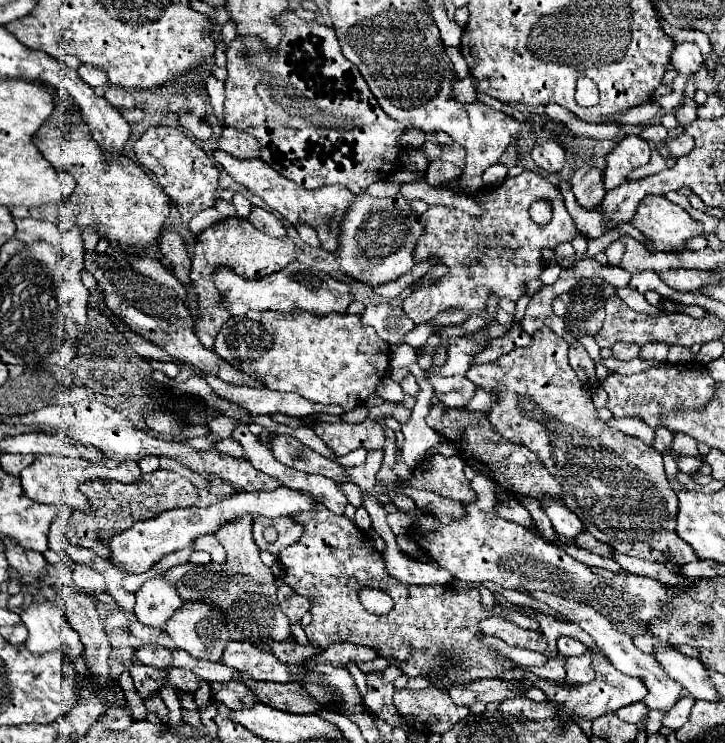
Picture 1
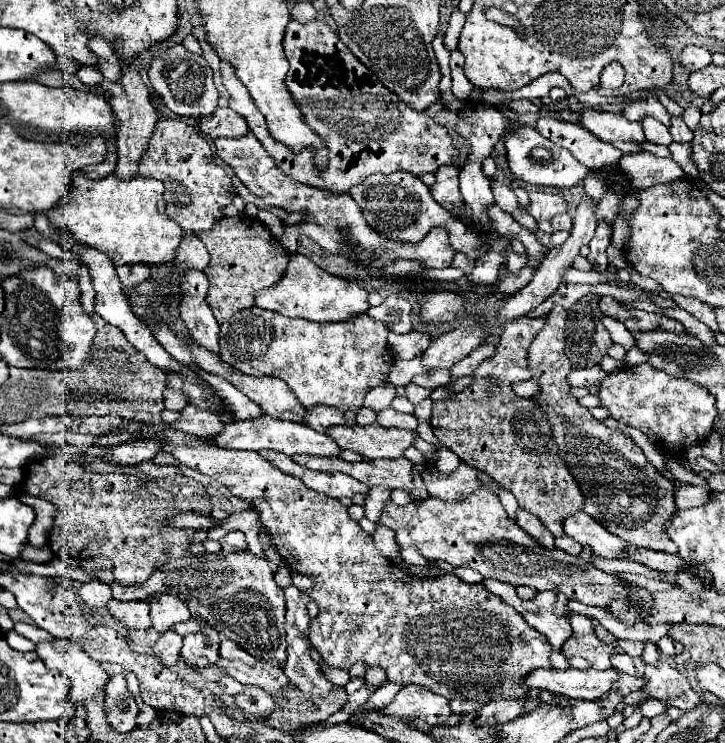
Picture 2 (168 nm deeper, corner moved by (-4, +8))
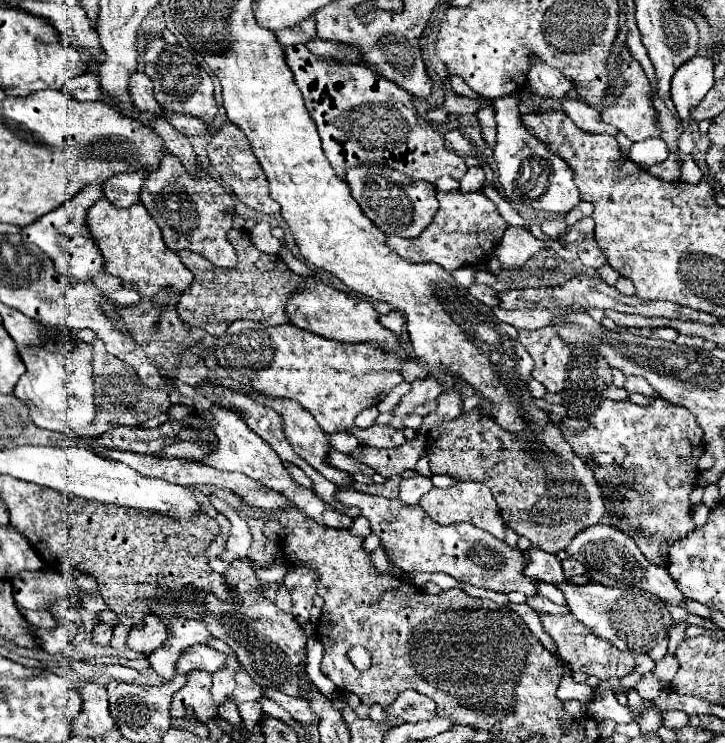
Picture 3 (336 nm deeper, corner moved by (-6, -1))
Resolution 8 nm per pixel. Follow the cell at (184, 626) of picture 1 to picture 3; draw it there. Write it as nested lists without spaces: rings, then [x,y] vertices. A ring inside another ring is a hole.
[[[190,671],[186,685],[174,693],[172,705],[170,705],[170,717],[172,719],[186,719],[192,717],[200,723],[208,723],[218,715],[218,705],[212,699],[210,687],[212,687],[212,673],[208,671]]]

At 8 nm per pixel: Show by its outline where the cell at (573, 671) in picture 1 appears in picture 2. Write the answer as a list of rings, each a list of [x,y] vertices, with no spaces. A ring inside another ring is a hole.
[[[570,614],[570,624],[572,624],[572,638],[568,638],[562,646],[564,656],[582,656],[584,660],[590,662],[594,670],[608,670],[612,668],[610,656],[614,652],[620,652],[618,648],[604,644],[598,640],[594,634],[592,622],[586,616],[580,614]]]

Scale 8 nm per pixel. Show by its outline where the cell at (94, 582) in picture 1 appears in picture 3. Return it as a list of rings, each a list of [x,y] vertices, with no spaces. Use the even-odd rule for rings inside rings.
[[[96,625],[94,627],[94,633],[92,633],[92,643],[96,645],[110,645],[110,639],[112,639],[112,627],[110,625]]]

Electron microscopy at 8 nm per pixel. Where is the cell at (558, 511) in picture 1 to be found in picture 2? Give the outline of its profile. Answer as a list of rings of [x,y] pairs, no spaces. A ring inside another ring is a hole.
[[[576,512],[574,516],[568,516],[568,518],[564,520],[564,532],[566,532],[570,538],[574,538],[576,542],[580,542],[582,546],[590,546],[590,548],[594,550],[594,554],[598,554],[598,556],[602,556],[602,558],[624,558],[624,560],[630,560],[628,556],[624,556],[624,550],[626,550],[630,544],[628,544],[626,540],[610,534],[602,524],[598,524],[594,518],[590,518],[590,516],[584,514],[584,512]]]

